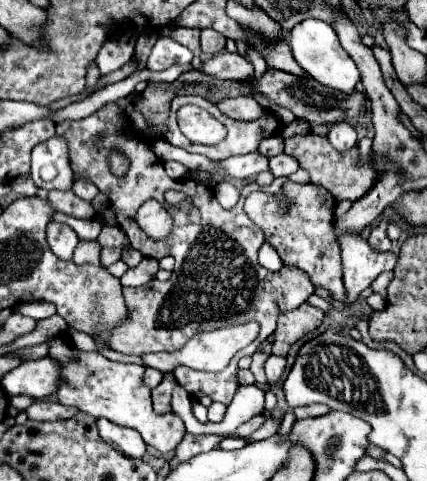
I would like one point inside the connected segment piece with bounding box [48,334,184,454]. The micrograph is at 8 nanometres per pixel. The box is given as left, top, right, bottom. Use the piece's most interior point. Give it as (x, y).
(104, 389)

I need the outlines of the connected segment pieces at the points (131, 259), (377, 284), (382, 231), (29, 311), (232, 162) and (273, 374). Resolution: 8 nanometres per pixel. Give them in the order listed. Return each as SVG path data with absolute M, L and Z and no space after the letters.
M133 248L122 251L121 260L125 262L129 268L137 266L143 258L143 255Z
M384 272L384 274L380 274L380 276L372 282L372 290L374 290L376 294L380 294L384 300L386 300L386 288L388 288L390 280L392 280L392 272Z
M382 218L380 224L376 224L372 228L370 238L368 238L372 248L376 248L376 250L390 250L390 238L386 234L386 226L388 226L388 218Z
M24 302L24 304L18 304L14 306L12 310L16 312L22 312L22 316L32 316L36 320L42 320L42 318L48 318L52 314L56 314L56 306L50 304L50 302Z
M260 152L244 154L244 156L234 156L218 162L220 168L226 170L226 174L236 176L236 178L250 178L256 176L262 170L268 170L268 158L260 156Z
M276 354L268 356L268 360L266 360L266 378L268 378L270 384L276 384L280 380L284 366L286 366L284 356L276 356Z

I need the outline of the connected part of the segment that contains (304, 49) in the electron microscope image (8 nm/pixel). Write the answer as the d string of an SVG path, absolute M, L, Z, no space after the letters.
M304 20L300 24L296 24L290 32L290 48L294 54L294 60L320 84L326 84L330 88L342 90L346 94L350 94L358 80L360 80L360 72L354 64L354 60L348 56L348 52L344 52L336 30L322 20Z

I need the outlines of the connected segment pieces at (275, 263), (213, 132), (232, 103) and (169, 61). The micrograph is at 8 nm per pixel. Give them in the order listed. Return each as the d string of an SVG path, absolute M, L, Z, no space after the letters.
M262 244L260 254L258 254L258 262L260 262L264 268L274 270L274 272L282 268L282 260L280 260L278 252L276 252L276 250L274 250L270 244Z
M196 106L180 108L178 126L188 140L198 144L218 144L226 136L226 128L206 110Z
M238 96L238 98L226 98L218 102L218 108L222 114L234 118L234 120L256 120L262 114L262 106L252 100L250 96Z
M158 36L152 54L148 58L148 70L166 70L174 64L190 64L194 60L194 54L190 48L174 42L172 38Z

